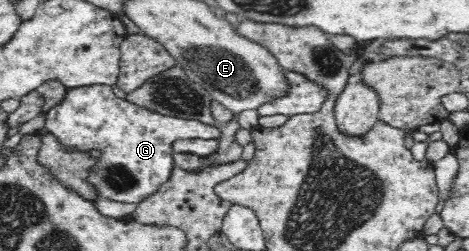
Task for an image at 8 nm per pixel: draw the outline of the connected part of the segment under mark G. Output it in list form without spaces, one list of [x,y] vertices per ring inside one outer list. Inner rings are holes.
[[[91,84],[66,88],[64,98],[55,107],[52,107],[46,115],[43,132],[50,133],[57,140],[57,143],[60,143],[66,151],[82,151],[82,153],[91,153],[91,151],[93,151],[97,153],[96,160],[86,175],[86,181],[88,181],[89,185],[92,185],[92,190],[96,193],[96,197],[99,202],[104,199],[108,199],[116,202],[138,204],[140,201],[152,196],[161,187],[161,185],[171,179],[171,173],[173,173],[173,169],[176,167],[173,163],[173,155],[175,155],[176,152],[175,148],[173,148],[175,141],[189,139],[219,139],[221,129],[212,125],[207,125],[205,122],[197,121],[197,119],[181,119],[179,117],[171,117],[152,112],[147,108],[135,105],[126,98],[122,99],[117,97],[113,90],[111,90],[110,85]]]

